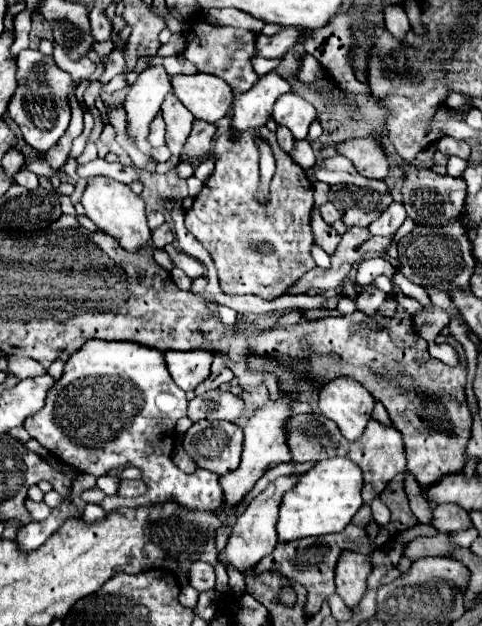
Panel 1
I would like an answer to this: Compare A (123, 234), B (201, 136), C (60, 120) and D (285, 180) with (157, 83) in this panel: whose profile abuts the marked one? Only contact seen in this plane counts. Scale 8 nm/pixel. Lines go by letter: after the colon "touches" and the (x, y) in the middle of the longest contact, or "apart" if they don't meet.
A: apart
B: apart
C: apart
D: apart

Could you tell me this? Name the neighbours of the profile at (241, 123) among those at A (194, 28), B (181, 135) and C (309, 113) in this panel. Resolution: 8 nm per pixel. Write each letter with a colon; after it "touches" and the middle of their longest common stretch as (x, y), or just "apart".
A: touches (248, 89)
B: apart
C: touches (276, 101)

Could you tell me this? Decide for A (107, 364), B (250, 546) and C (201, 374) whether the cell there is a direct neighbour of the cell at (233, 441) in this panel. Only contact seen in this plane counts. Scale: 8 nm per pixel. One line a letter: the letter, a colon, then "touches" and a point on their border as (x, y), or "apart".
A: touches (209, 470)
B: apart
C: apart

